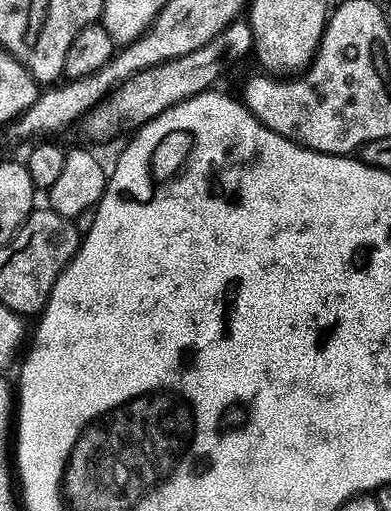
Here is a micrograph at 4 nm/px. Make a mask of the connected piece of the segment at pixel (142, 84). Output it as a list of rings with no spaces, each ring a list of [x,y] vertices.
[[[240,20],[229,24],[229,28],[225,28],[213,41],[205,44],[205,48],[189,56],[181,56],[177,60],[157,64],[122,83],[118,90],[104,98],[86,115],[88,136],[107,138],[110,134],[117,133],[126,122],[132,122],[135,128],[146,126],[157,116],[169,112],[169,108],[177,108],[177,104],[193,100],[198,94],[208,93],[214,87],[211,85],[218,80],[223,69],[226,68],[227,58],[231,62],[239,62],[247,57],[250,59],[254,48],[255,37],[251,31],[250,21]]]

